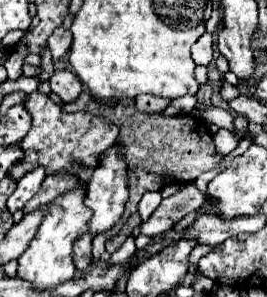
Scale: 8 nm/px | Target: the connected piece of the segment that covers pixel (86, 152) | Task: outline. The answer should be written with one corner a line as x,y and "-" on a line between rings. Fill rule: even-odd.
38,91
28,97
26,109
32,113
32,127
20,141
22,149
26,151
24,161
20,161
24,171
42,165
46,167
46,175
56,175
60,171
76,175
74,161
80,161
86,167
96,167
98,155
116,143
118,127
114,123
90,113
66,113
56,103
52,103
48,95
40,95

